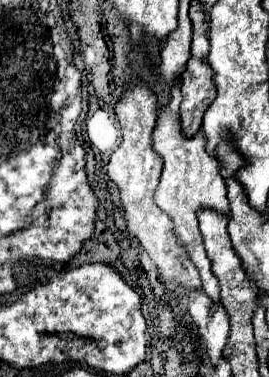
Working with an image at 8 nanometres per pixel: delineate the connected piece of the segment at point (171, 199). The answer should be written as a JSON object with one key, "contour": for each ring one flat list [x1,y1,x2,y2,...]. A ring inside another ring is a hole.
{"contour":[[165,106,157,118,157,126,153,130,153,148,163,156,163,174,159,180,159,186,155,190,155,204,173,218,175,222,175,232,179,242,185,246,189,258,197,266,201,274,201,286,207,292,207,296,213,302,219,302,219,282,215,274,211,272,211,260,205,254,203,248,203,238,199,232,199,222,197,222,197,210,199,208,213,208,217,212,229,214,229,200,227,200,227,190,225,190,225,180,221,176,221,166,203,150,207,146,207,140,203,138,203,132,197,132,195,136,185,136,181,130,181,122,171,110]]}

